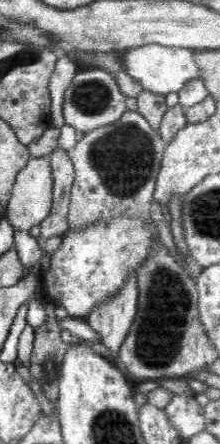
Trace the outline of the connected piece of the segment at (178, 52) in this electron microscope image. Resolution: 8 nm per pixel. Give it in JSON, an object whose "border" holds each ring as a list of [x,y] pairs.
{"border":[[[161,44],[131,47],[124,51],[123,66],[127,77],[139,82],[147,91],[163,95],[181,91],[191,79],[203,78],[195,62],[195,51],[189,48],[172,48]]]}

